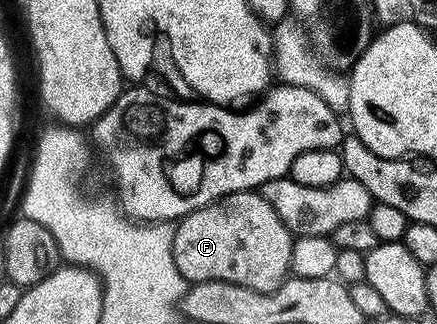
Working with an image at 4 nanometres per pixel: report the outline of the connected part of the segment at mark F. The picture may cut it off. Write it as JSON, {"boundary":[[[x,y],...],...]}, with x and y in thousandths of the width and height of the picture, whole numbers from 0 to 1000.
{"boundary":[[[590,586],[545,590],[492,614],[478,633],[421,664],[400,701],[396,806],[430,877],[469,867],[515,867],[579,892],[588,904],[625,904],[645,873],[654,873],[666,830],[664,707],[634,670],[616,620]]]}

